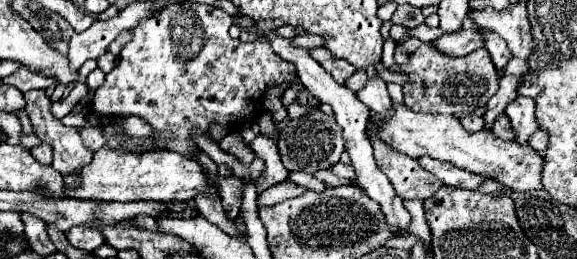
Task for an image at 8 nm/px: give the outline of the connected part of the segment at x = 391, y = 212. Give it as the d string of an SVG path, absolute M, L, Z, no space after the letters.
M261 31L261 35L265 35L265 37L271 41L271 45L273 45L273 49L275 49L277 55L281 55L283 59L295 63L295 67L297 67L297 71L299 71L299 79L301 79L301 83L307 87L307 91L309 91L313 97L317 97L321 103L329 103L329 105L333 107L335 119L337 119L337 123L343 127L345 151L351 155L351 165L353 165L353 169L355 169L355 173L357 173L357 177L355 177L357 185L363 187L371 199L375 199L377 203L381 203L381 209L383 209L383 213L385 213L385 219L387 219L391 225L395 225L395 227L399 229L399 233L407 233L407 231L409 231L409 221L411 221L411 217L409 217L409 213L405 211L403 201L399 199L399 195L395 195L395 189L391 187L387 175L383 175L383 171L379 171L379 167L377 167L377 163L375 163L375 157L373 157L373 147L371 147L369 137L367 137L367 119L369 119L369 109L367 109L367 105L365 105L365 103L359 103L359 99L355 99L355 93L349 91L345 85L337 85L335 79L331 79L331 75L327 75L327 71L323 71L323 67L309 55L309 51L299 49L299 47L293 47L289 39L283 39L283 37L279 37L279 35L271 33L271 31Z

